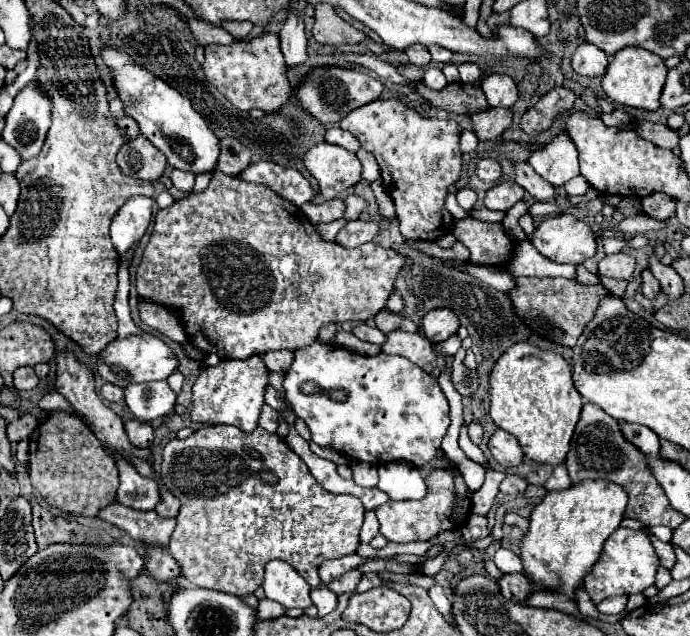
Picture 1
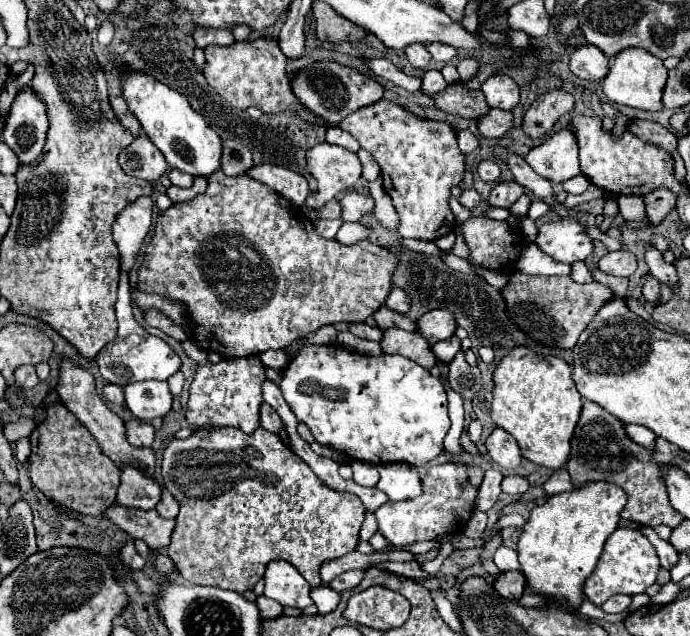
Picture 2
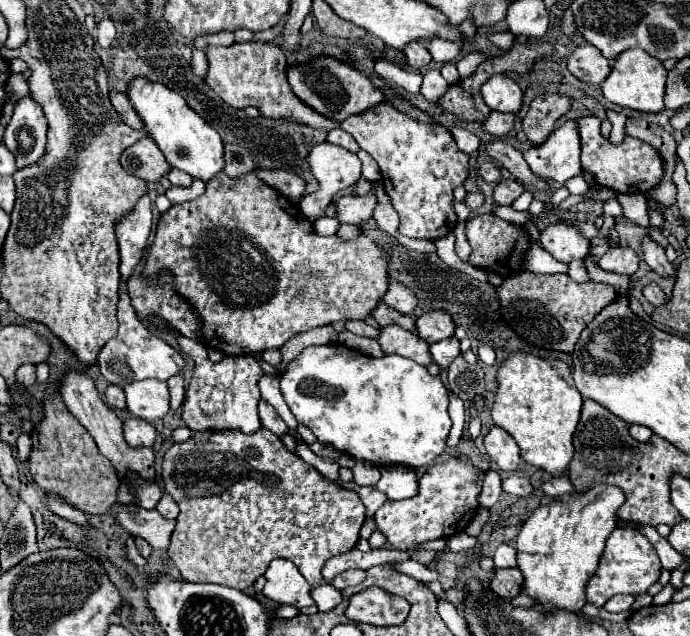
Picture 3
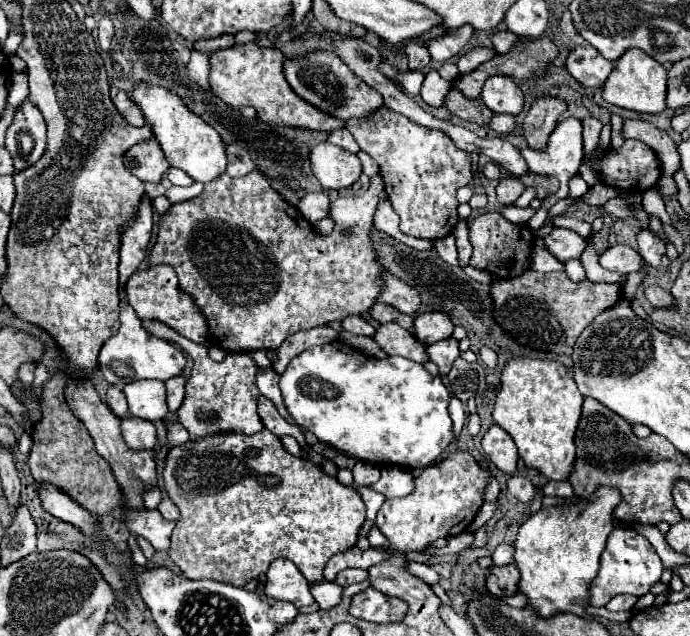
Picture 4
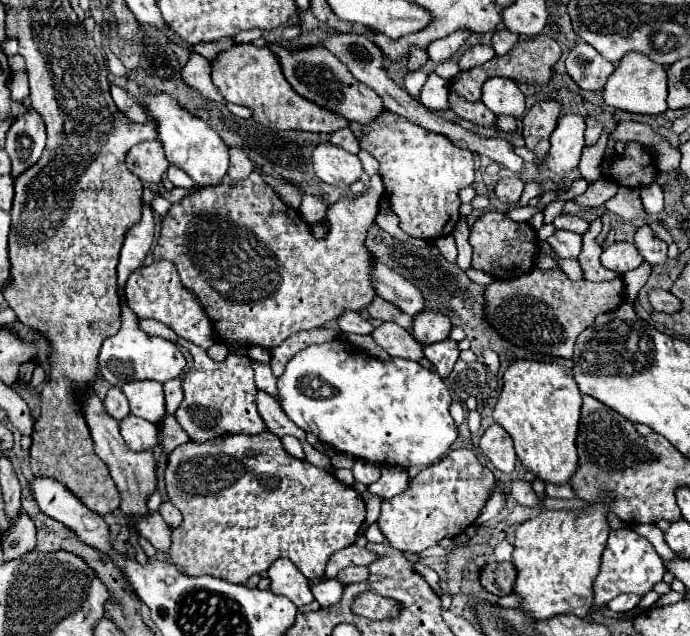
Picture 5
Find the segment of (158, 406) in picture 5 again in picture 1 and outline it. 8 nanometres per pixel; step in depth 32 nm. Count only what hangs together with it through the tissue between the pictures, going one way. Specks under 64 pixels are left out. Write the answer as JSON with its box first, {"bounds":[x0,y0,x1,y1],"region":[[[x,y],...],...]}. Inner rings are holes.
{"bounds":[124,382,176,422],"region":[[[166,382],[130,384],[124,390],[128,410],[142,422],[166,416],[176,404],[176,394]]]}

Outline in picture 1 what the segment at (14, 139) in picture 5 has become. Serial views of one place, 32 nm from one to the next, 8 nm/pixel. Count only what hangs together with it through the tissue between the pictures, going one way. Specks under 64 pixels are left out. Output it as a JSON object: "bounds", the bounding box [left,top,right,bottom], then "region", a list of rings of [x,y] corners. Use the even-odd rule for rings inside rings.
{"bounds":[2,82,52,160],"region":[[[38,82],[24,86],[14,98],[14,106],[6,116],[2,138],[12,144],[22,160],[36,156],[44,144],[52,122],[52,100]]]}

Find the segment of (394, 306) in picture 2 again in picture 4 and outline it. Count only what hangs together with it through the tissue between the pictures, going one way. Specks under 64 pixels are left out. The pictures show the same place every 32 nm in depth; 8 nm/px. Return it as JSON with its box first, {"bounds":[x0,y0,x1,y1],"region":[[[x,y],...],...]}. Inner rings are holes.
{"bounds":[380,270,420,314],"region":[[[386,270],[382,274],[382,278],[384,278],[384,290],[380,294],[380,300],[384,300],[386,304],[394,306],[396,310],[400,310],[404,314],[414,314],[420,306],[418,292],[412,286],[408,286],[406,282],[402,282],[396,276],[392,276],[390,272],[386,272]]]}

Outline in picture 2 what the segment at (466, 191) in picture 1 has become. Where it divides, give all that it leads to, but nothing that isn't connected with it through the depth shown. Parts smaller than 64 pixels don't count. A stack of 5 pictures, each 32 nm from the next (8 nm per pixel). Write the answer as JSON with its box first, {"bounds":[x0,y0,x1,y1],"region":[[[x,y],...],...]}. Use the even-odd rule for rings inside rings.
{"bounds":[458,190,480,210],"region":[[[462,190],[462,194],[460,194],[458,202],[460,202],[464,208],[472,210],[472,208],[480,202],[480,196],[478,196],[478,192],[476,192],[476,190]]]}

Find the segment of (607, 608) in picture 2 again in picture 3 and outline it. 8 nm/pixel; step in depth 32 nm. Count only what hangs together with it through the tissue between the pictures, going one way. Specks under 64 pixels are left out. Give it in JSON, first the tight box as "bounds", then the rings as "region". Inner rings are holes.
{"bounds":[604,594,634,612],"region":[[[618,594],[618,596],[612,596],[604,604],[604,610],[608,610],[608,612],[622,612],[622,610],[628,610],[632,606],[632,602],[634,602],[634,596],[622,596],[622,594]]]}

